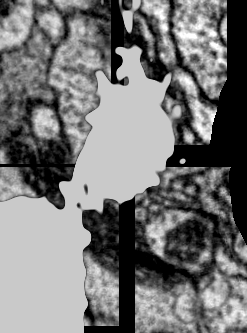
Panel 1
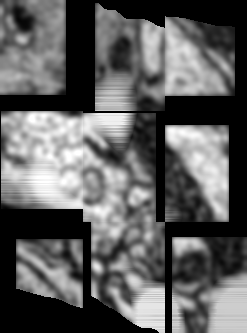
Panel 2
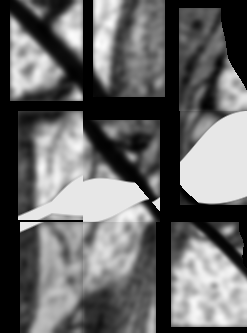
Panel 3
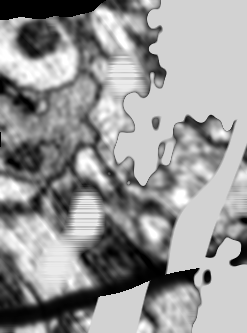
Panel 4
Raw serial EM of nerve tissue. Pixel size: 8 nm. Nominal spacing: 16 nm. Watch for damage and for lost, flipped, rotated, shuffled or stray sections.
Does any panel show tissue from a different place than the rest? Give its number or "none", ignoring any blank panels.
3

